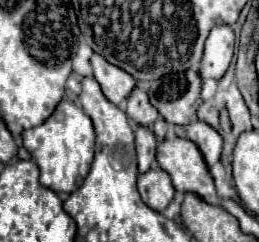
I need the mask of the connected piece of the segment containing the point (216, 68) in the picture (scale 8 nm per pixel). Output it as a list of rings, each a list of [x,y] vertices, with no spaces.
[[[218,25],[210,31],[210,37],[206,41],[202,65],[200,65],[200,77],[206,79],[222,79],[228,71],[228,65],[234,55],[234,33],[228,25]]]

